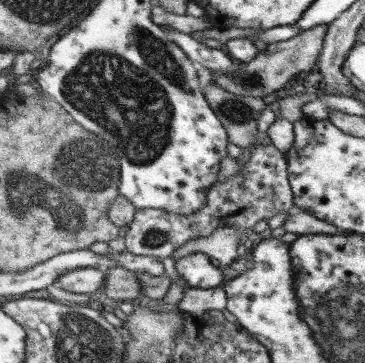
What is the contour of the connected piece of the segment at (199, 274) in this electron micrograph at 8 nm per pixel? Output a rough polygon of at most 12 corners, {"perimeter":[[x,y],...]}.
{"perimeter":[[203,252],[177,259],[175,270],[191,287],[225,281],[223,269]]}

